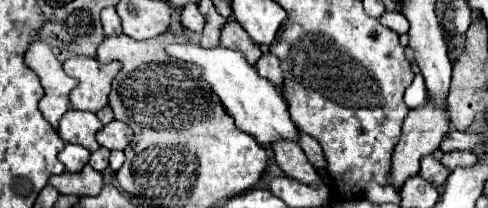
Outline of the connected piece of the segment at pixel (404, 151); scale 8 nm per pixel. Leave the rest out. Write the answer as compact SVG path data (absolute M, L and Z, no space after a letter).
M430 100L426 102L424 108L418 108L418 110L410 110L410 114L406 116L404 120L404 126L402 126L402 136L400 136L400 142L396 144L394 148L394 154L392 154L392 186L398 190L402 188L402 184L416 176L420 172L420 158L422 156L428 156L432 152L436 152L440 148L440 142L442 138L446 136L448 132L448 118L446 114L436 108Z

